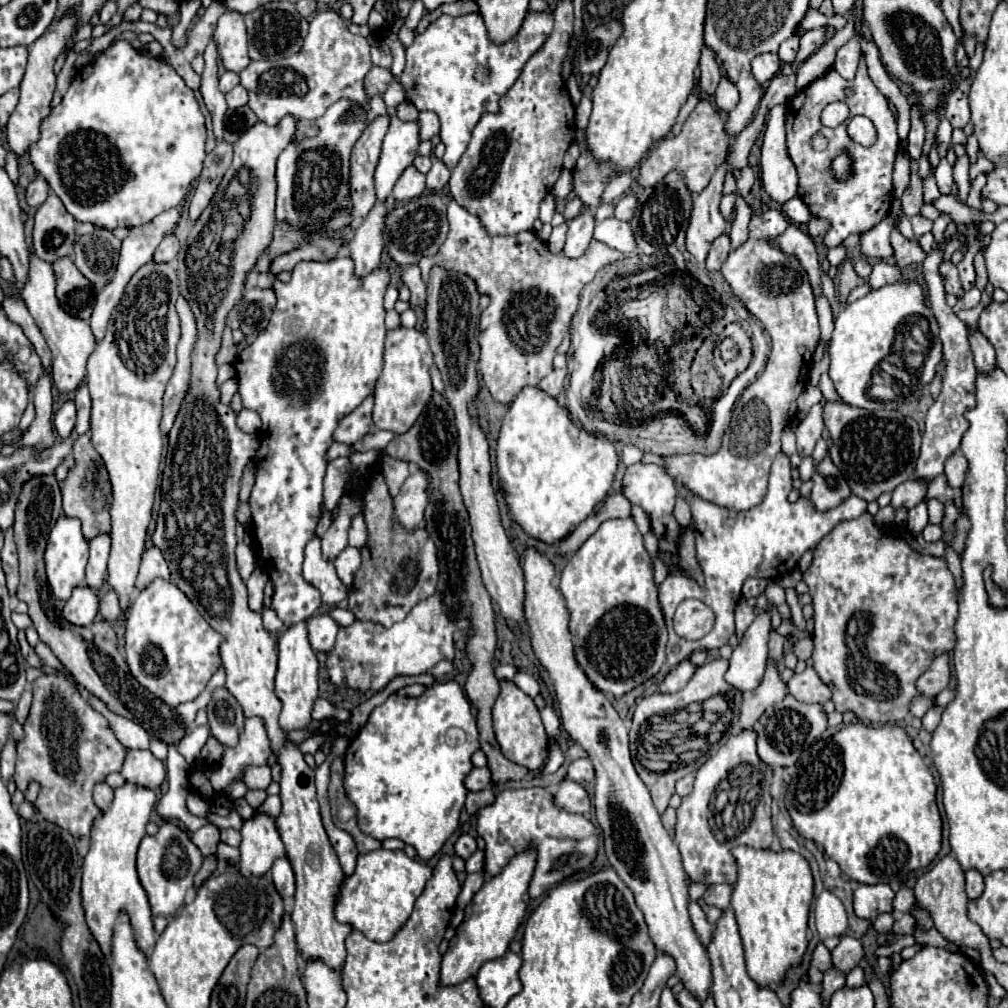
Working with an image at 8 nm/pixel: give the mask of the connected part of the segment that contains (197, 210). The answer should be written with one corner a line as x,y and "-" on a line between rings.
222,141
216,145
216,149
206,155
204,159
204,169
198,177
198,183
196,183
196,189
192,193
192,199
190,199
190,221
196,223
196,219
202,215
204,207
208,207
212,195
216,193
216,187
220,185
226,169
230,167
232,163
232,145

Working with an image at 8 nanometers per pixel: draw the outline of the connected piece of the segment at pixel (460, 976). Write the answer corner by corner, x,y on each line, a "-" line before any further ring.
524,851
516,855
500,875
488,879
484,887
474,895
472,903
464,909
464,921
456,927
456,935
452,937
448,951
442,957
440,985
448,987
462,983
470,977
476,977
476,973
486,961
498,959
506,953
526,913
524,897
534,873
534,861
536,861
534,851

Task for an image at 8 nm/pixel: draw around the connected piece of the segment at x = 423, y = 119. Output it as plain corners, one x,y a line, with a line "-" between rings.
430,111
420,113
418,125
420,125
420,141
432,139
432,137
438,135
438,131
440,131
440,121
438,121
438,117
436,117
434,113
430,113

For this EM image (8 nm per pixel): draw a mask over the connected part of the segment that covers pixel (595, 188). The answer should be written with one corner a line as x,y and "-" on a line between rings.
582,151
582,155
578,157
578,163
572,169
572,179
574,179
572,193
584,205
596,209
600,203
600,195
612,175
614,171
608,165
596,163
588,151

